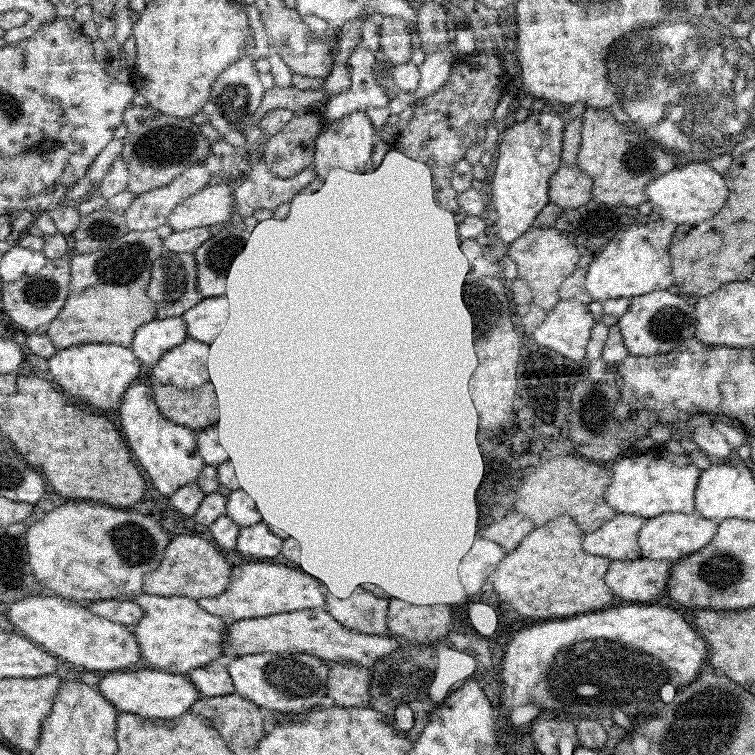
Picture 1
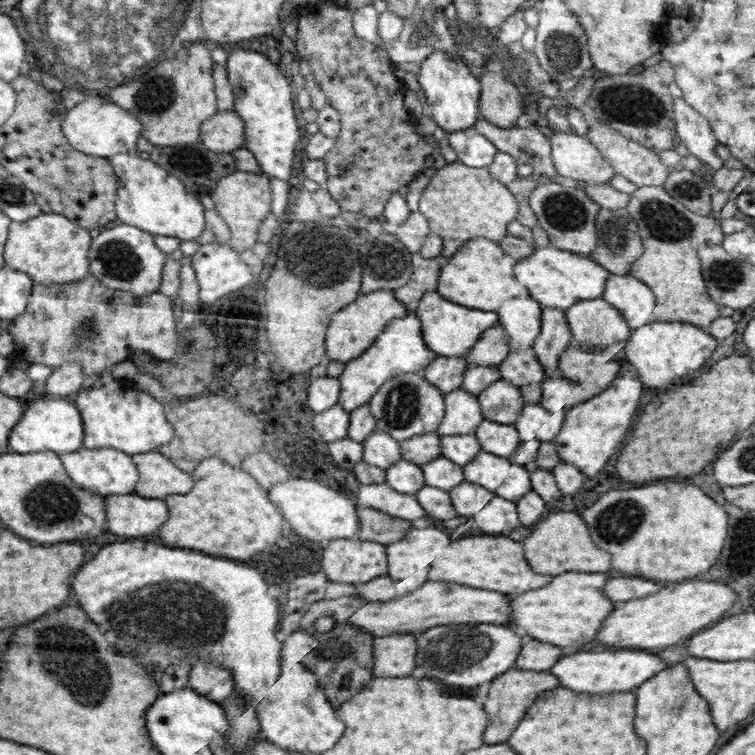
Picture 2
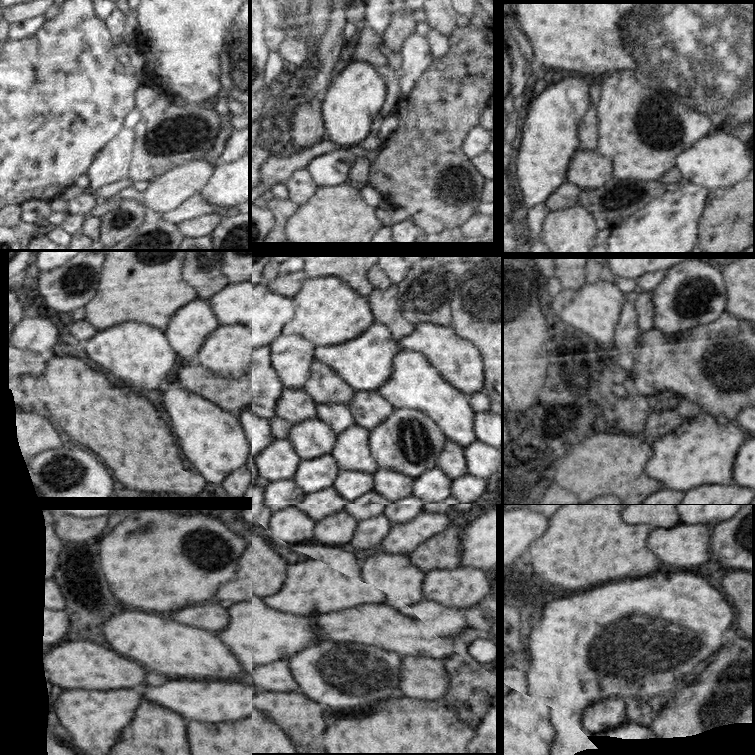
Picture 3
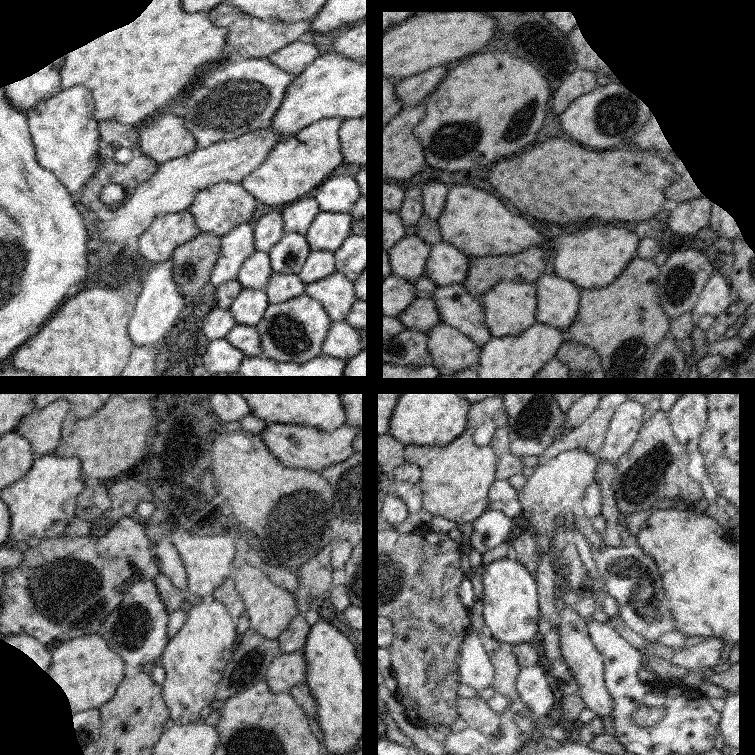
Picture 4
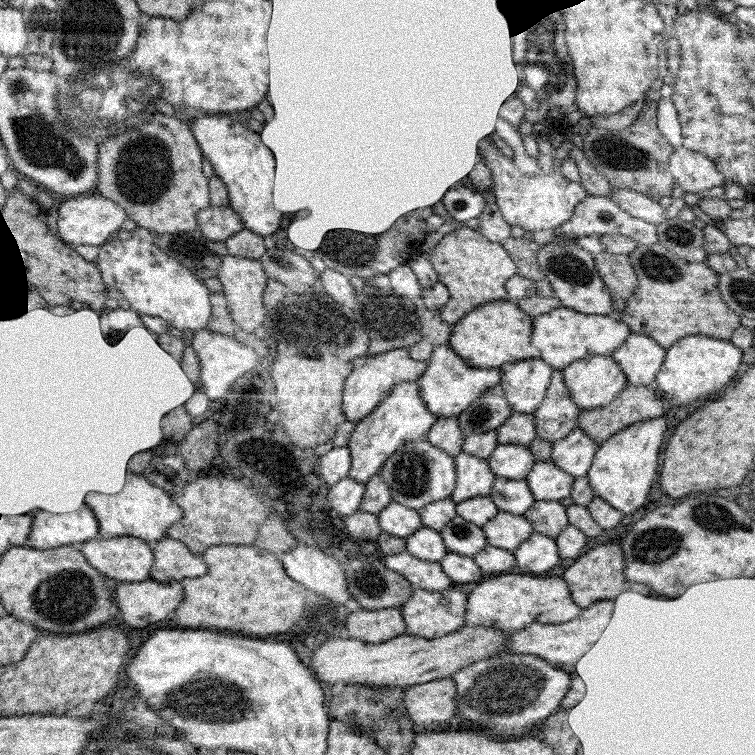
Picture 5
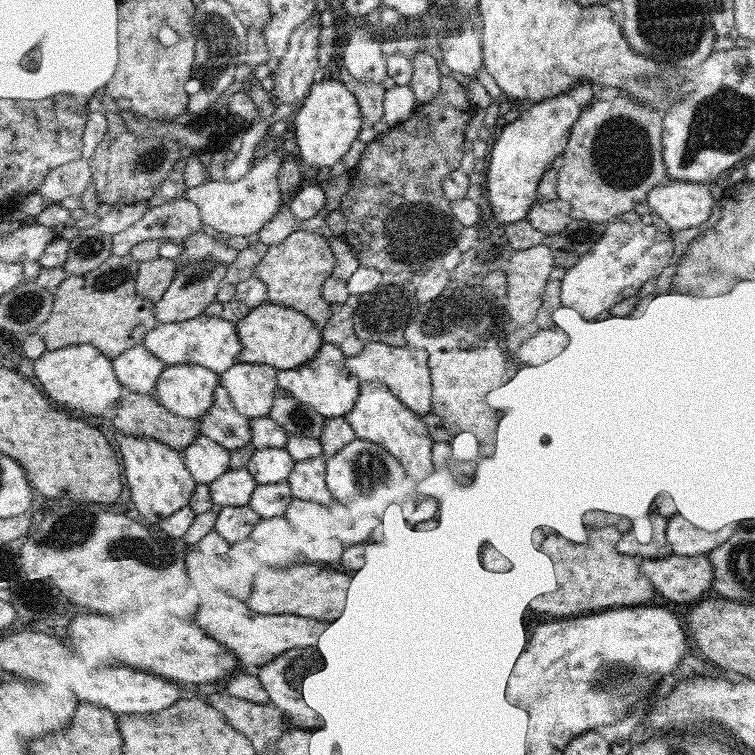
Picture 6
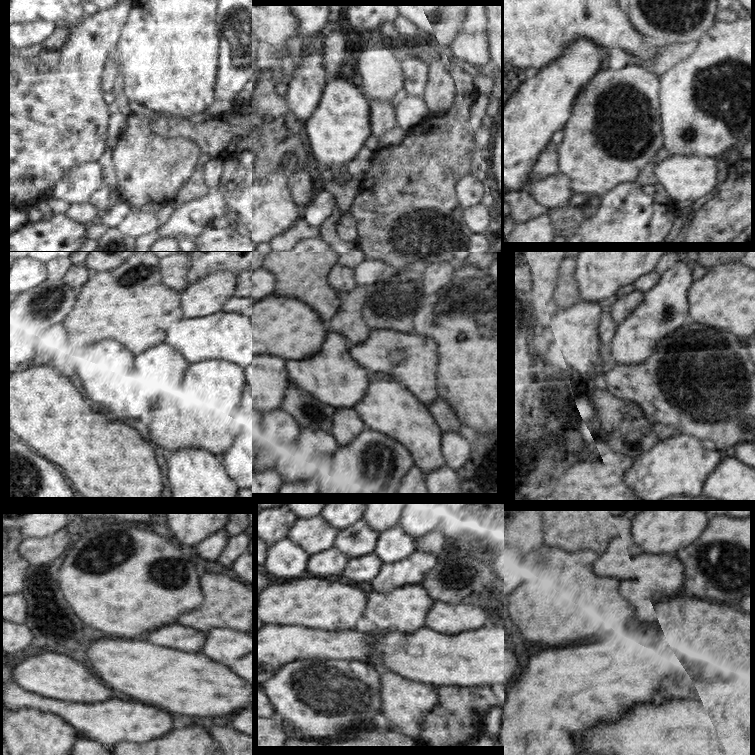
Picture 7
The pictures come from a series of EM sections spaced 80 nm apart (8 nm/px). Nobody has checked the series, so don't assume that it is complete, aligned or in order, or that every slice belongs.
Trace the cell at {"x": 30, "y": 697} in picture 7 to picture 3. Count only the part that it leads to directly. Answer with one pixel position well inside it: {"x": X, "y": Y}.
{"x": 211, "y": 701}

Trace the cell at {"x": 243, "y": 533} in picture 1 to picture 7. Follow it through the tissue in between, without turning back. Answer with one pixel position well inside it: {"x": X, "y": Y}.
{"x": 286, "y": 557}

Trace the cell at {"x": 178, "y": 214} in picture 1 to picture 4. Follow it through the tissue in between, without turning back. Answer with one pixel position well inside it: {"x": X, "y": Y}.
{"x": 548, "y": 493}

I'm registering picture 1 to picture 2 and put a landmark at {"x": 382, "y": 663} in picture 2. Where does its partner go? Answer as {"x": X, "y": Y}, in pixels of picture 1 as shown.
{"x": 368, "y": 696}

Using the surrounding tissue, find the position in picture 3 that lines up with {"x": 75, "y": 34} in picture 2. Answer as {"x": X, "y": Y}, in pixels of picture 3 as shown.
{"x": 736, "y": 66}

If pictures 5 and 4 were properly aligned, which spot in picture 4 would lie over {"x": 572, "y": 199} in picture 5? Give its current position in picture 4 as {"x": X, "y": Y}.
{"x": 577, "y": 469}

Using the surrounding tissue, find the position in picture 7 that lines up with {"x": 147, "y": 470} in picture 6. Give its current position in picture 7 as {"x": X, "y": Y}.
{"x": 187, "y": 471}

